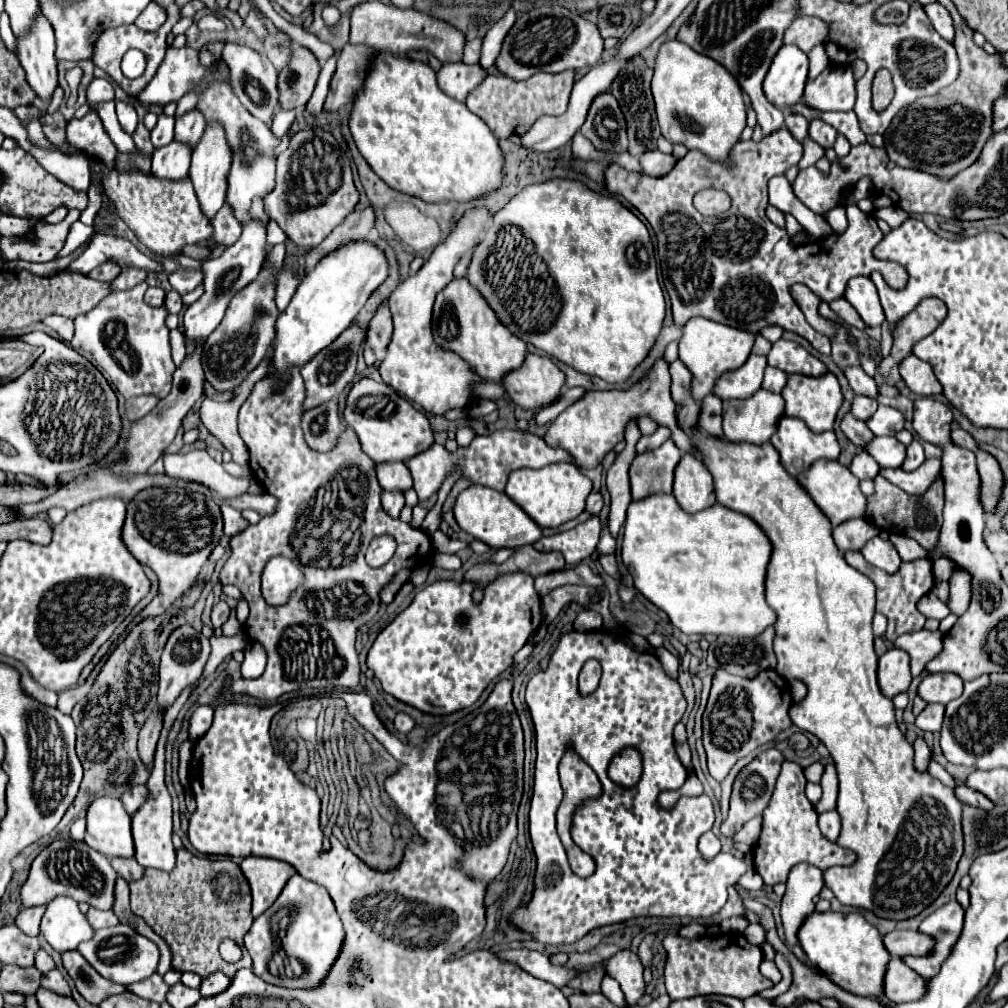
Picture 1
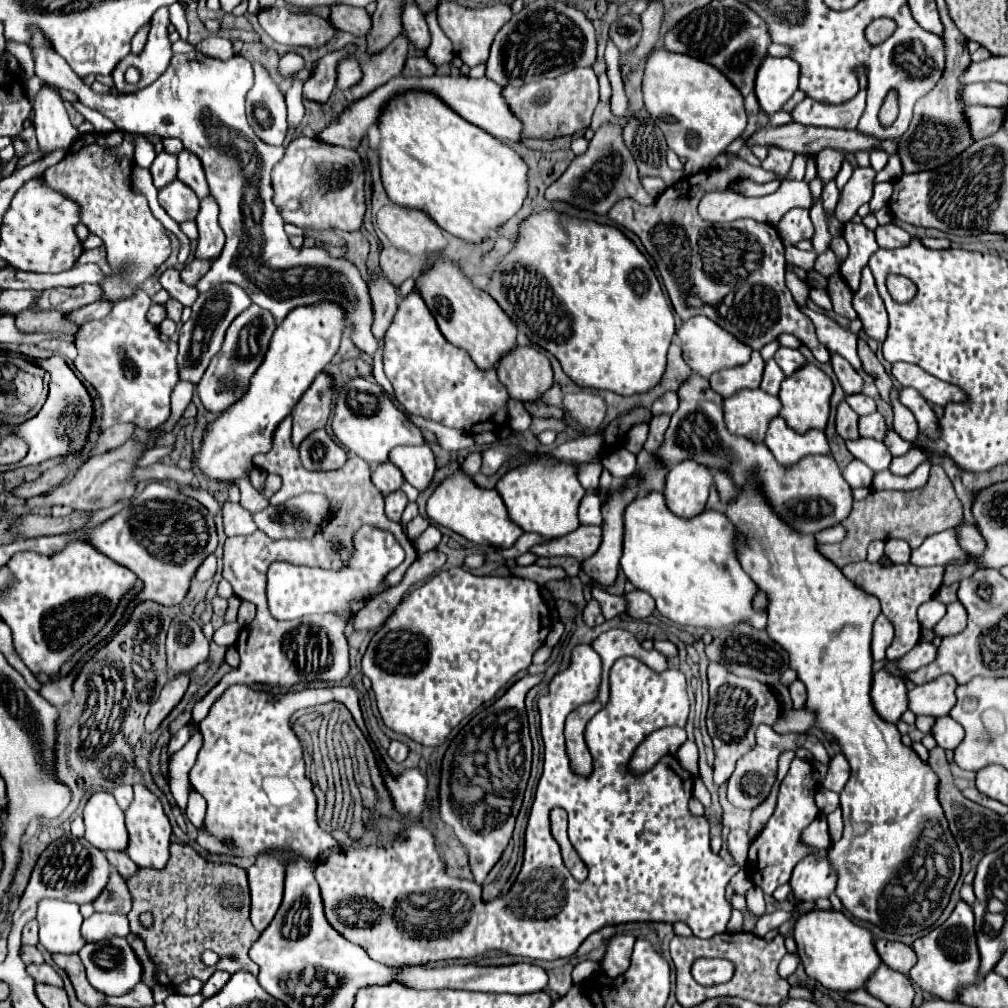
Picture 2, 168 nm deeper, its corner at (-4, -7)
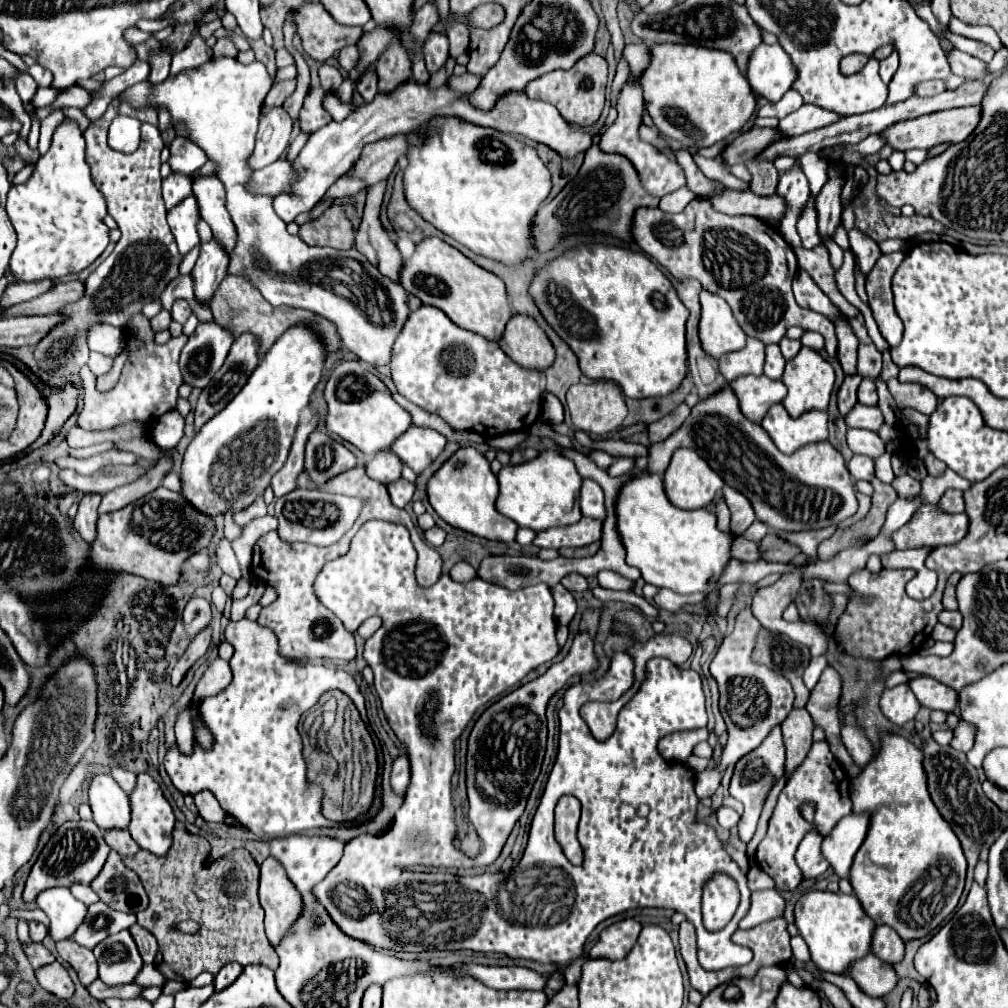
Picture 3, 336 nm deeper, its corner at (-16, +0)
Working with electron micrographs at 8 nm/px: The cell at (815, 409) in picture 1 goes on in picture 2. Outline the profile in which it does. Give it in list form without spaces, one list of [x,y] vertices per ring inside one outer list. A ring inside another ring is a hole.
[[[806,364],[804,368],[800,368],[794,376],[788,376],[782,382],[780,388],[780,402],[782,402],[782,410],[780,416],[788,422],[788,426],[792,426],[796,432],[808,432],[808,430],[826,430],[828,426],[828,418],[830,418],[830,398],[832,398],[834,386],[832,380],[814,364]]]

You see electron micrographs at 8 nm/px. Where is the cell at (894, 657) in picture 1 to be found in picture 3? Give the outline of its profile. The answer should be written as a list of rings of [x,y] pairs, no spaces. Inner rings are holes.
[[[898,685],[894,689],[886,689],[880,699],[880,709],[888,721],[902,727],[904,723],[912,721],[920,709],[920,703],[916,701],[914,693],[908,689],[908,685]]]

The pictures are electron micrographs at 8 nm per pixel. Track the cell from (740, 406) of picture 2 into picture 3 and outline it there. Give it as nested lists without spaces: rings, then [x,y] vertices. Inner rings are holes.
[[[766,375],[736,377],[736,381],[730,381],[730,389],[738,397],[744,417],[754,423],[768,413],[770,405],[780,403],[786,397],[786,385],[782,381],[772,381]]]

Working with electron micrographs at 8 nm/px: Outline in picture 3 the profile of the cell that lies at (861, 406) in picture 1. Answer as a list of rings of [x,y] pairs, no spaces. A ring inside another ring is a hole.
[[[862,379],[860,389],[858,389],[858,401],[862,405],[876,405],[878,395],[876,395],[876,385],[872,379]]]

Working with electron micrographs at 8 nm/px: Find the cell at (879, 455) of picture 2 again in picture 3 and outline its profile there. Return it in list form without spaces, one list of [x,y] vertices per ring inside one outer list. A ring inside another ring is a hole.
[[[848,429],[846,431],[846,441],[852,453],[860,453],[860,455],[868,455],[872,459],[880,457],[886,447],[882,443],[882,439],[872,433],[872,431],[864,431],[864,429]]]

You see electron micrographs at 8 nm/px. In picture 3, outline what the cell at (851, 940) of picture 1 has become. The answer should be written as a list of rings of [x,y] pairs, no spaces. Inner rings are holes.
[[[808,891],[794,907],[794,923],[798,933],[806,941],[812,961],[820,971],[842,975],[848,965],[870,953],[870,941],[874,921],[864,913],[860,901],[854,895],[830,893],[830,891]]]

